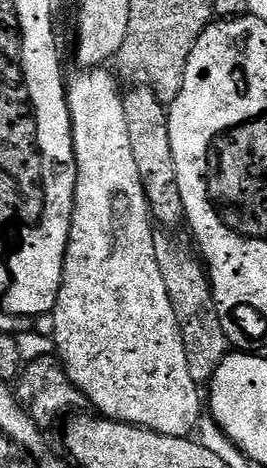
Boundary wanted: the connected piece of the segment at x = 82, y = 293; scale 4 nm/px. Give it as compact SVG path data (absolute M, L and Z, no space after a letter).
M82 69L77 72L79 75L70 75L68 79L68 90L66 92L66 100L70 106L70 120L72 121L72 137L74 138L74 160L78 166L78 180L76 181L76 193L74 194L74 216L72 217L72 225L70 226L70 243L66 247L66 260L64 261L64 269L62 270L62 284L58 290L58 299L54 302L53 317L56 321L56 329L54 333L54 345L56 348L57 358L62 364L62 368L66 371L66 376L72 381L72 385L76 385L76 389L82 395L83 400L87 404L91 403L93 410L99 416L116 419L120 423L133 423L135 427L145 427L149 430L167 435L168 437L180 437L181 439L189 439L198 430L198 423L204 416L204 395L200 392L200 385L196 381L192 381L192 373L188 370L188 353L184 353L184 337L180 333L180 325L176 321L176 313L172 309L172 301L168 297L168 289L164 289L164 277L160 277L160 265L156 261L156 245L154 237L156 234L155 224L152 222L150 214L150 206L146 200L144 193L144 185L140 181L140 169L136 169L136 157L132 154L132 140L128 138L128 121L124 121L124 101L122 100L123 92L118 91L118 83L112 76L106 72L106 69Z

